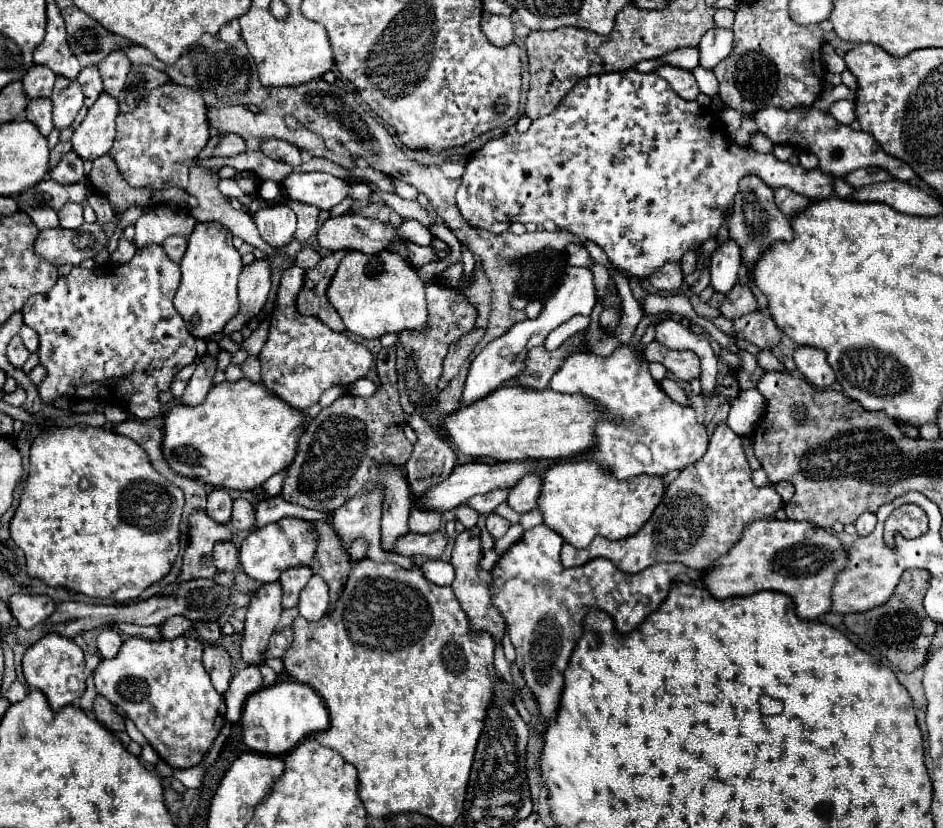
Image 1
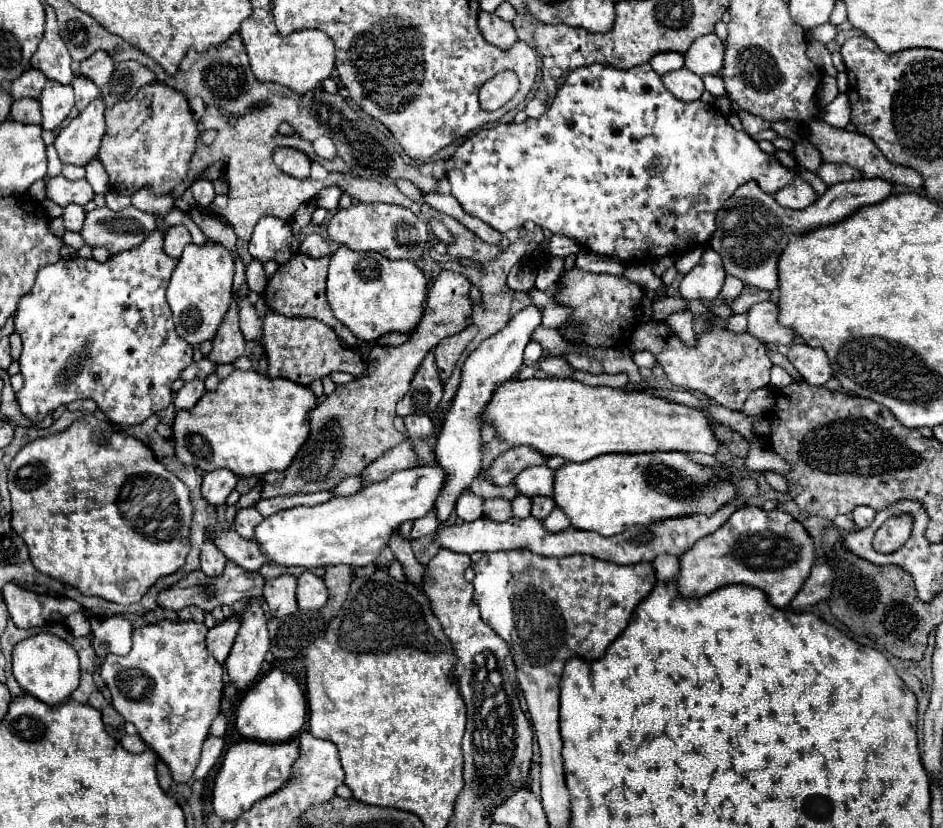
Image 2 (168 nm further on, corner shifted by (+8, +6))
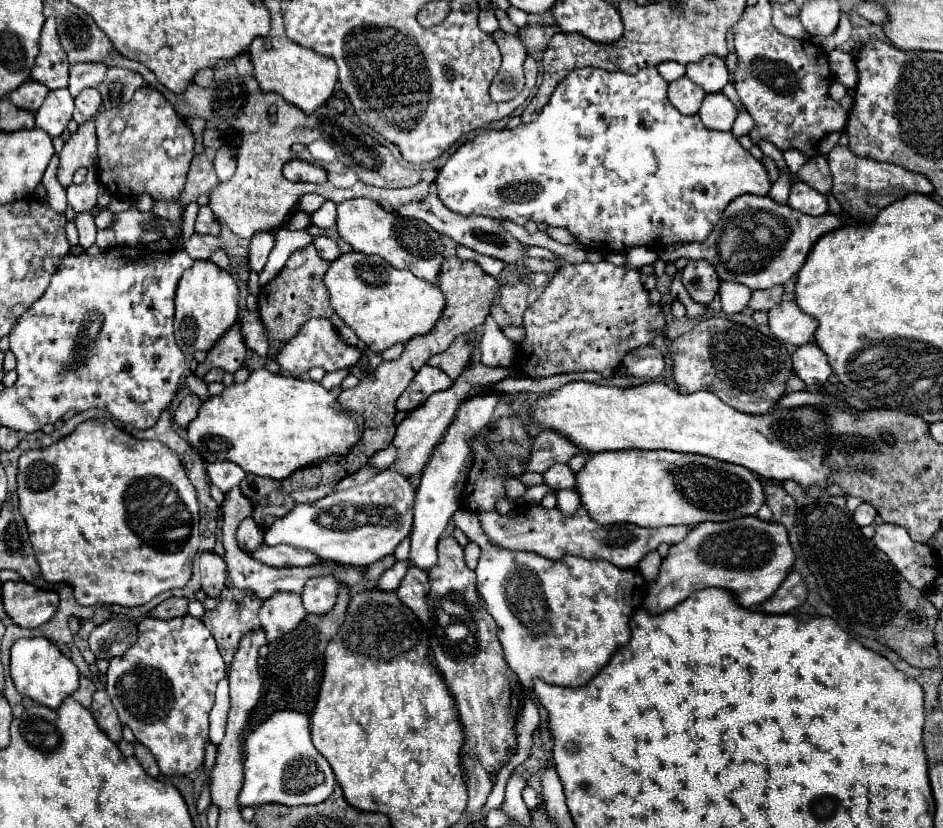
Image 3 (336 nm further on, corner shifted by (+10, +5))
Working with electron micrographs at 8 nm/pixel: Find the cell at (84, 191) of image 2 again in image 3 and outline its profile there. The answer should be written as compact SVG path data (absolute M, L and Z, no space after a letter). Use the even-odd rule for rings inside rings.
M91 168L87 172L87 178L83 184L71 184L65 188L65 194L67 194L67 204L75 210L75 212L85 212L85 210L91 210L95 204L97 204L97 188L95 188L95 182L99 186L99 178L95 174L95 168Z

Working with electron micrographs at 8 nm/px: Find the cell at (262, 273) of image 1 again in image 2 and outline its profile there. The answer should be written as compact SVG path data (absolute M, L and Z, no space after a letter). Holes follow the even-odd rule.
M233 301L227 317L223 319L217 335L213 337L213 351L209 353L209 359L213 363L233 363L243 353L245 353L245 339L239 331L237 301Z

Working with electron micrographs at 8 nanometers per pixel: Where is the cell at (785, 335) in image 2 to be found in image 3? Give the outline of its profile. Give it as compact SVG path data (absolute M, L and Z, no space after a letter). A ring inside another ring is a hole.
M781 302L777 304L777 308L771 308L767 314L769 314L767 326L779 340L795 346L801 346L813 340L817 320L801 312L795 302Z

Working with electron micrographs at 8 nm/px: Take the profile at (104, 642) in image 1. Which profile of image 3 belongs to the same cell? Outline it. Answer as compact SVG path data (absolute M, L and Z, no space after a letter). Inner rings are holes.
M111 618L93 628L89 634L89 648L97 658L123 656L129 646L137 642L137 626L123 618Z

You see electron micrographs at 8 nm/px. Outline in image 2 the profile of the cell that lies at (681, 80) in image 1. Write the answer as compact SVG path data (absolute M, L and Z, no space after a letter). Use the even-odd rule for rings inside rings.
M685 67L679 71L671 71L671 73L663 75L663 83L679 101L685 101L685 103L701 99L703 91L705 91L703 79L691 71L687 71Z

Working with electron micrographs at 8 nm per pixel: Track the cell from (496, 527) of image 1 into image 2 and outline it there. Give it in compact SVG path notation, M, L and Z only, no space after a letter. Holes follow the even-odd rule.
M495 497L495 499L487 499L483 505L483 513L491 519L497 521L507 521L513 513L511 513L511 501L505 497Z

